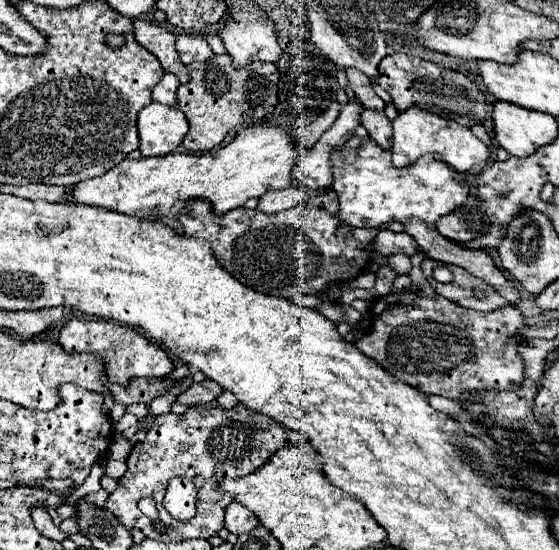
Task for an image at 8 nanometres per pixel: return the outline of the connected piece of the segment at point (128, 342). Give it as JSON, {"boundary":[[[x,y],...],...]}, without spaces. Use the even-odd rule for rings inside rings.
{"boundary":[[[68,320],[60,330],[60,346],[70,354],[100,354],[104,358],[104,370],[108,370],[108,378],[112,382],[120,382],[120,386],[128,386],[132,378],[164,378],[174,370],[168,354],[142,334],[132,328],[102,322],[102,320]]]}

